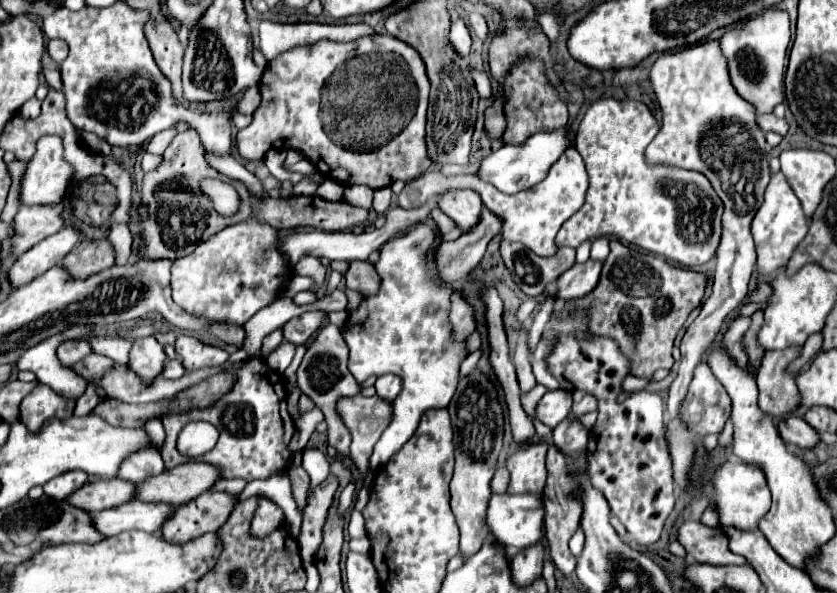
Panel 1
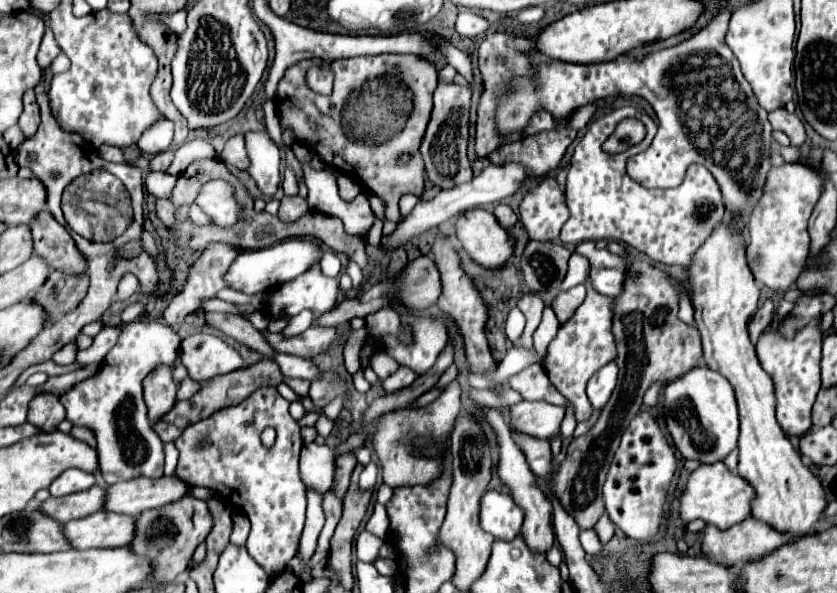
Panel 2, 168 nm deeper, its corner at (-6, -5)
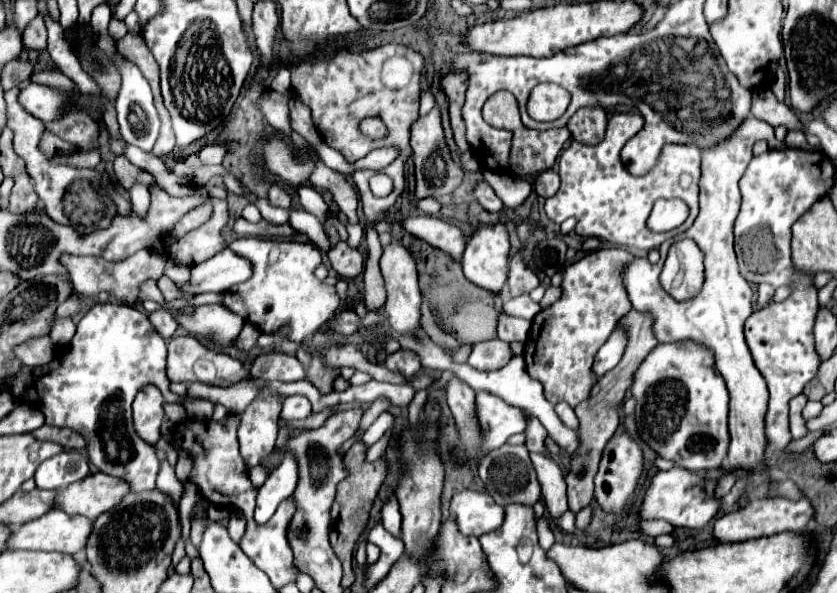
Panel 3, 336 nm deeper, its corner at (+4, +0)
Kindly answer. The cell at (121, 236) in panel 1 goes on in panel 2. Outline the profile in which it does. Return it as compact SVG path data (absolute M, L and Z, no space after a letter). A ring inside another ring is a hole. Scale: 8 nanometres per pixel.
M124 275L124 279L118 285L118 293L116 293L116 301L126 301L134 291L138 289L138 279L134 275Z

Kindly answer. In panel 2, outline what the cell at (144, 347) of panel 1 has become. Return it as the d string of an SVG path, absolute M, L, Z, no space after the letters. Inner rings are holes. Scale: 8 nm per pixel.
M158 367L144 379L144 401L150 423L162 419L176 403L178 385L172 379L170 367Z

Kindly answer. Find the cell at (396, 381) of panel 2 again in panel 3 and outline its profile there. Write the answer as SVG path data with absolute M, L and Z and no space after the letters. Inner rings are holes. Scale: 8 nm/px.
M398 350L396 354L390 354L384 360L384 366L396 374L402 374L404 378L412 378L422 370L420 358L410 350Z

